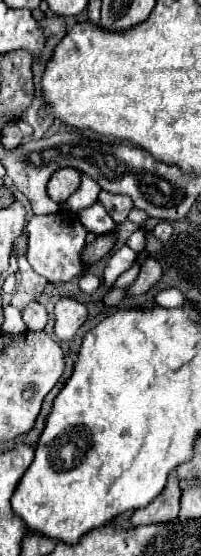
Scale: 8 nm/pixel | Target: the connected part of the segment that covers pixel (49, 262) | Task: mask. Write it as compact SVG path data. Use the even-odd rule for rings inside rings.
M55 213L55 215L43 215L33 217L27 223L27 237L29 237L29 249L27 259L31 267L43 275L49 283L61 283L71 281L75 277L81 277L85 273L85 263L81 259L85 249L85 237L87 231L73 213Z

